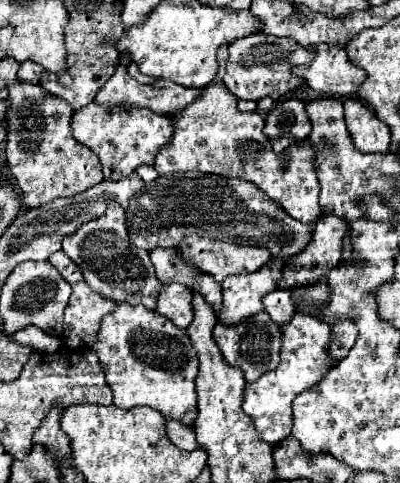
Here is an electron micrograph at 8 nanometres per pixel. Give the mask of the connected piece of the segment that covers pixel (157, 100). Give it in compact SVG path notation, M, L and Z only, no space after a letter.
M120 65L116 69L116 73L108 79L108 83L102 87L102 91L98 91L98 95L94 97L94 103L106 107L108 111L114 107L126 107L126 109L134 109L134 107L146 107L154 113L160 115L170 115L176 111L182 111L186 105L190 105L194 99L198 99L202 95L202 91L190 91L190 87L178 87L176 83L166 83L166 79L158 79L152 85L140 85L138 81L134 81L126 67Z

